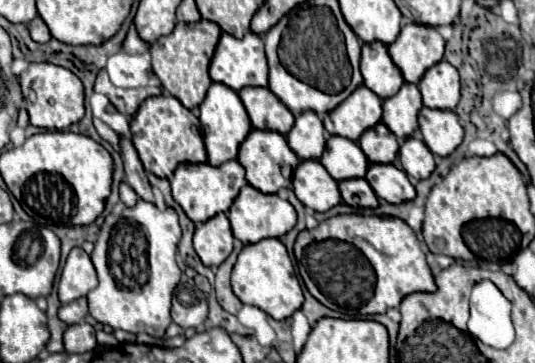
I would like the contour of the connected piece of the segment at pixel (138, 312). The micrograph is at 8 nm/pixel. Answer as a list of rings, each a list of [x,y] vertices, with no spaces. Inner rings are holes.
[[[137,199],[133,207],[125,207],[119,215],[111,213],[105,217],[105,223],[101,225],[99,237],[95,241],[95,249],[91,253],[93,265],[99,275],[99,285],[89,291],[89,313],[93,319],[99,323],[111,325],[113,329],[123,329],[129,333],[147,333],[151,337],[163,337],[167,327],[171,325],[171,297],[173,291],[181,279],[181,269],[177,267],[175,255],[177,255],[177,243],[181,239],[181,227],[177,221],[175,209],[159,209],[155,203]],[[117,233],[129,233],[135,237],[143,237],[147,241],[147,283],[137,285],[135,289],[125,289],[123,285],[117,283],[115,275],[111,273],[109,265],[109,249],[113,243],[113,235]],[[141,233],[141,235],[139,235]]]

